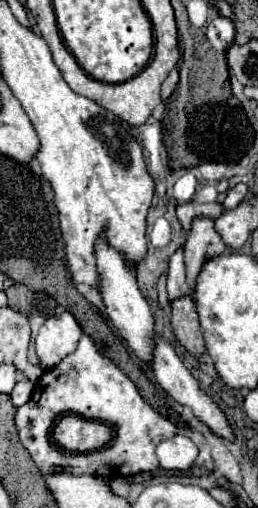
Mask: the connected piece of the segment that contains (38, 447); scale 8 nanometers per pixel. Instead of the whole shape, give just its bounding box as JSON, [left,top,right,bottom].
[16,334,178,478]

